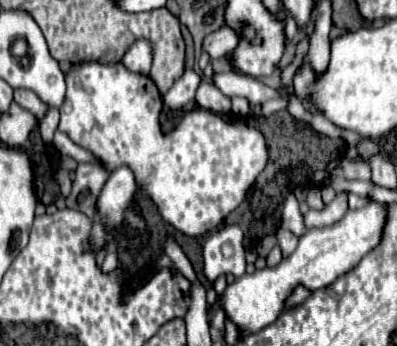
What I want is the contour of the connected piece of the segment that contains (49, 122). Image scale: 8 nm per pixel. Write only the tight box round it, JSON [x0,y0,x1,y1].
[39,106,59,144]

